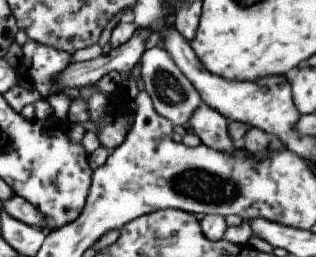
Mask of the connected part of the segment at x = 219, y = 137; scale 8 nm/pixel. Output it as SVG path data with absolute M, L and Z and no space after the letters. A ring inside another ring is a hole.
M205 102L197 106L189 120L191 133L201 139L201 143L219 150L219 152L235 152L237 148L234 145L233 138L229 134L229 124L227 118L222 116L217 110L209 108Z

